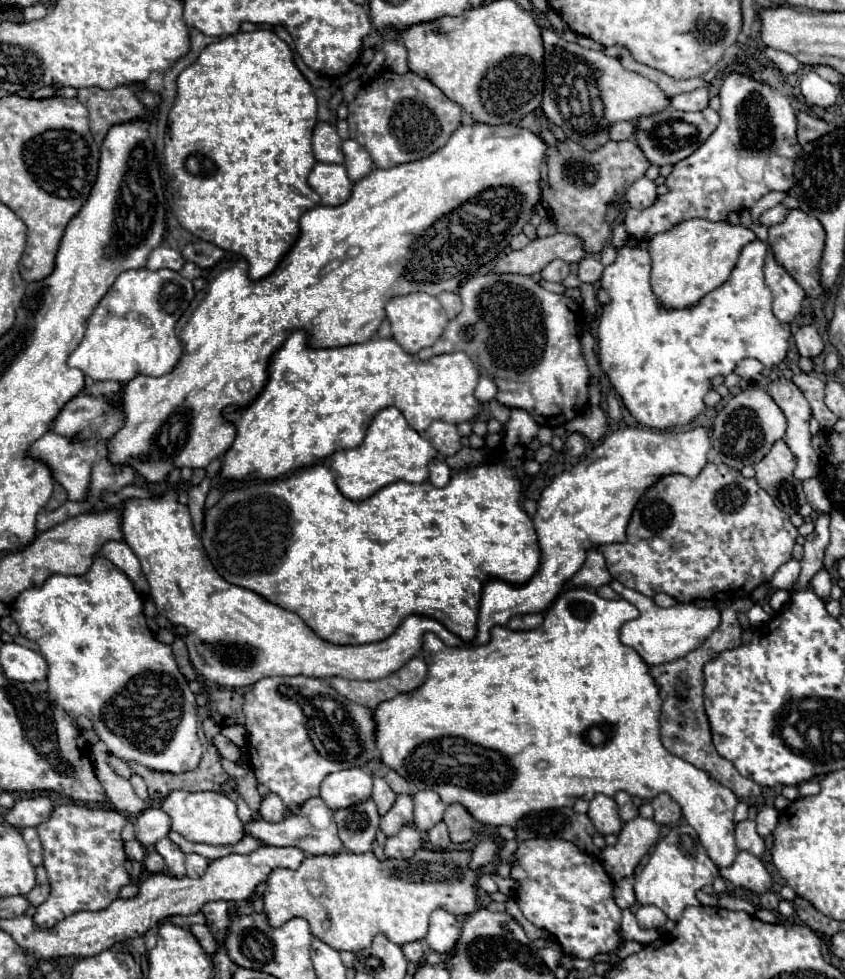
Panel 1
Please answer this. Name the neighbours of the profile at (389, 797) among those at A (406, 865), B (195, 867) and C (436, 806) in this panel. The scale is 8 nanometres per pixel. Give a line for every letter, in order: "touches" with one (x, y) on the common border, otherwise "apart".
A: apart
B: apart
C: apart

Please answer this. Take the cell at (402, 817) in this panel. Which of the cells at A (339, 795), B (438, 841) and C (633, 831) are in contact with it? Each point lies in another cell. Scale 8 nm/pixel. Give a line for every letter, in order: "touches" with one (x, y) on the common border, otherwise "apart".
A: apart
B: apart
C: apart

